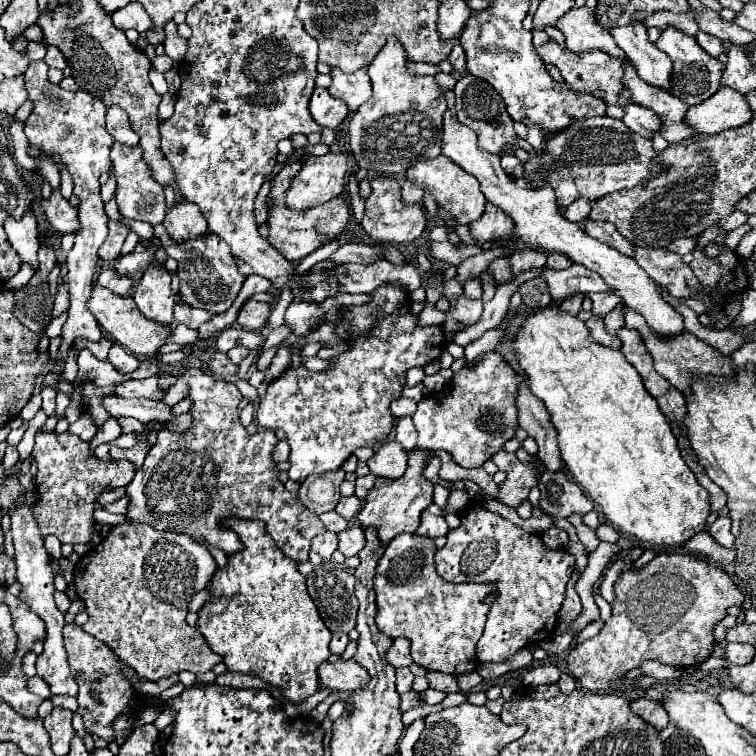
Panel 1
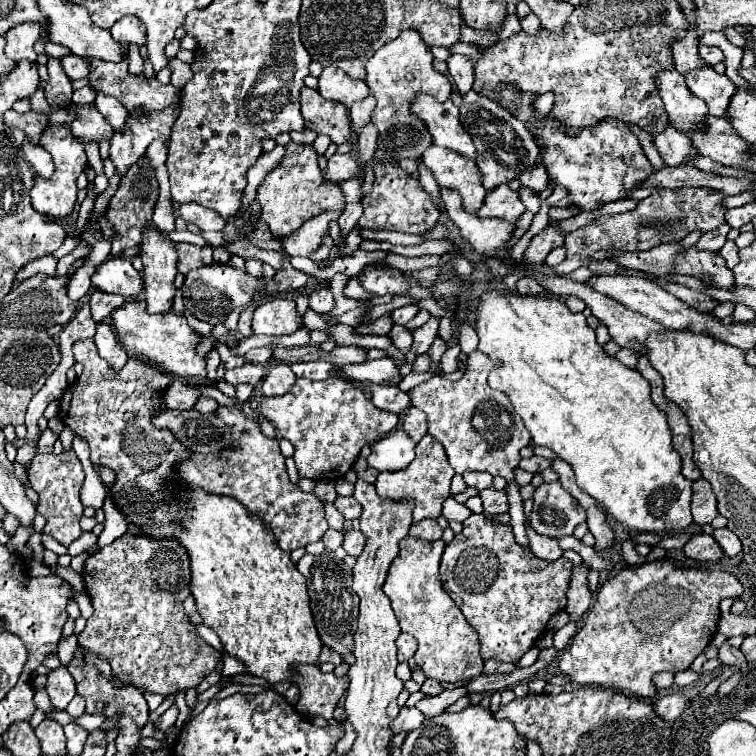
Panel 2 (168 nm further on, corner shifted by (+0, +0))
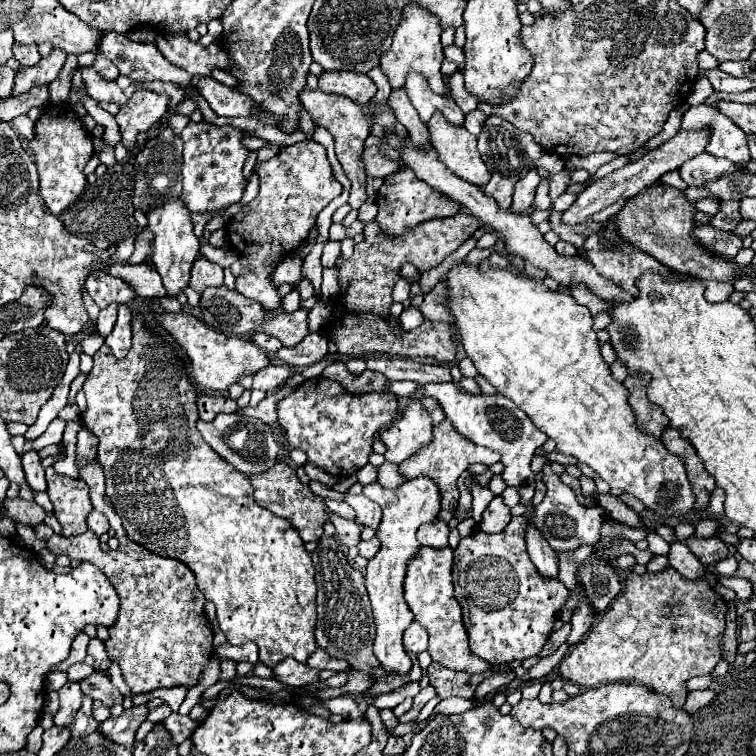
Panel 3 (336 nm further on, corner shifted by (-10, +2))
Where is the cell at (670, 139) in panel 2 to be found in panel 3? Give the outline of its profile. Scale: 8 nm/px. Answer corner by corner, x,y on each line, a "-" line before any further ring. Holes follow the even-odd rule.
700,153
694,159
688,159
682,167
680,167
680,175
688,185
704,185
704,181
708,179
716,179
724,173
732,173
736,171
736,165
732,165
732,161
724,159
724,157
714,157
710,153

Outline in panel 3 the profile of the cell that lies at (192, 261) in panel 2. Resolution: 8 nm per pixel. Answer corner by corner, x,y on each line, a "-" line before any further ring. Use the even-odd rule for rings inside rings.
198,257
192,265
192,277
190,277
190,287
196,289
198,293
202,293
206,287
218,287
224,281
224,269
214,263
208,261
206,257

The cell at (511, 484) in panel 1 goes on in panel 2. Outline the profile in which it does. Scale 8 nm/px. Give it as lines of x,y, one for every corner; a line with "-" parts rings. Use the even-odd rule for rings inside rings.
494,487
484,489
478,493
482,497
482,507
484,507
484,515
500,515
508,511
508,499
506,499
506,491
496,491

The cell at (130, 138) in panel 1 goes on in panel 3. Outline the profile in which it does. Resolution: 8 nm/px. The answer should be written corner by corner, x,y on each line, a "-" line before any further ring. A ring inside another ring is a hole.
84,67
82,77
84,77
84,83
88,87
88,95
92,99
96,99
96,101
112,101
116,105
124,105
124,101
128,101
126,95
122,93
122,89
116,85
116,81
102,79
94,69

